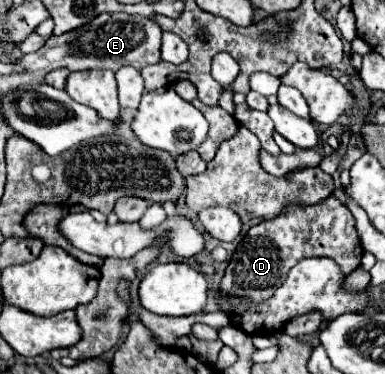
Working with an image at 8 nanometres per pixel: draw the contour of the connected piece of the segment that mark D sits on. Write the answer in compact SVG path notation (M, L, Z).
M334 196L316 206L290 206L286 214L252 226L232 254L220 288L234 296L266 300L266 296L272 296L274 290L282 286L290 268L310 256L332 258L344 274L350 274L356 266L360 266L362 244L354 228L354 216L350 216L350 210L338 204Z

